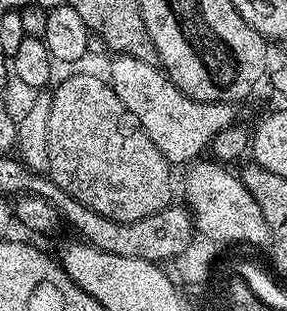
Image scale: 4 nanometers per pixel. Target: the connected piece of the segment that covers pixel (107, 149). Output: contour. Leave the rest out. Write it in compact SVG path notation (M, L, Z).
M70 74L58 87L53 87L50 94L50 111L44 124L44 133L48 140L48 176L68 196L76 196L80 204L108 216L108 220L117 222L135 222L152 216L165 206L171 205L170 170L172 164L152 144L148 132L120 104L120 96L111 88L105 77L97 78L94 74Z

